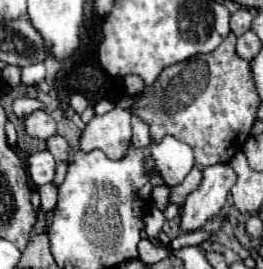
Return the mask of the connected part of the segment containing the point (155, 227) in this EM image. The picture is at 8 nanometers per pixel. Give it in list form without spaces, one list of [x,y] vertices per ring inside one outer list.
[[[149,209],[149,213],[143,217],[143,229],[145,229],[145,233],[147,233],[147,237],[155,243],[155,245],[161,245],[161,241],[159,241],[159,233],[161,233],[161,227],[163,227],[163,223],[165,223],[165,215],[159,211],[159,209]]]

